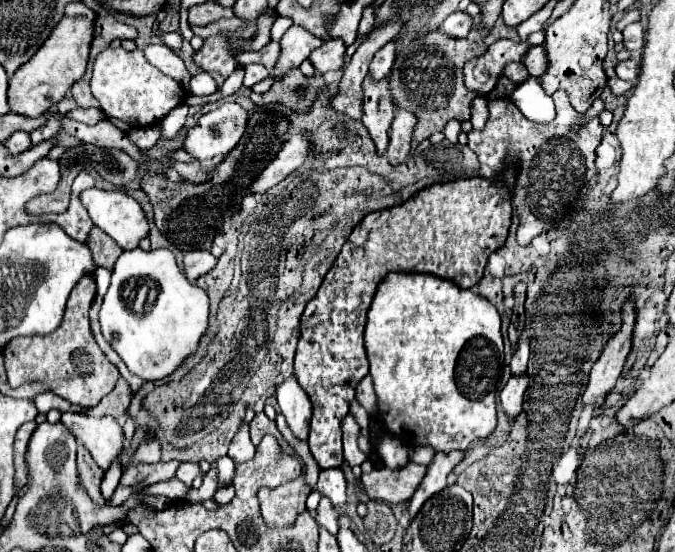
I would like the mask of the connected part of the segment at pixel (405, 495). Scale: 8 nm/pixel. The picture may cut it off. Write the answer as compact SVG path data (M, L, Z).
M406 463L400 469L372 469L372 473L362 475L364 489L372 501L384 503L406 503L410 495L414 495L422 475L426 473L426 465Z

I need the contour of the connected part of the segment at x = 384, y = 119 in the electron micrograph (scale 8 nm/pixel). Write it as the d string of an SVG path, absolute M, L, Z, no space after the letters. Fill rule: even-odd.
M372 75L364 79L364 115L362 123L368 129L376 151L382 155L388 147L388 129L394 119L396 107L390 99L388 77L376 81Z

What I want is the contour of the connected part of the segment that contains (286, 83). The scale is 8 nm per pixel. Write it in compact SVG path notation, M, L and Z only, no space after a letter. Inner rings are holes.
M298 68L288 71L282 78L277 79L268 93L264 95L252 93L252 101L258 107L280 103L296 113L306 113L312 109L318 91L324 91L328 99L332 99L338 93L338 83L326 83L320 73L308 79Z

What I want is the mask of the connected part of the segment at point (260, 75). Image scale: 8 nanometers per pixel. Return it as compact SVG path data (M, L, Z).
M258 63L246 65L244 71L246 71L246 75L244 75L244 87L252 87L252 85L256 85L258 81L264 81L264 79L270 75L270 73L266 71L266 67L264 67L264 65L258 65Z

